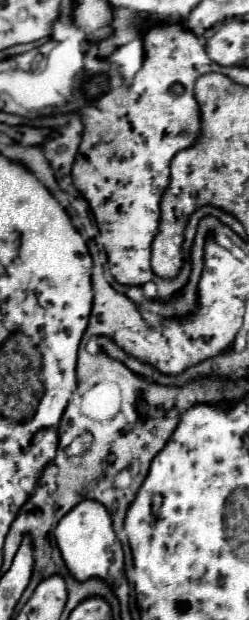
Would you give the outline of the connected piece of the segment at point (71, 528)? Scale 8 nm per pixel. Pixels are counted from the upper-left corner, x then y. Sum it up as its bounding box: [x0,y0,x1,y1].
[55,501,123,581]

